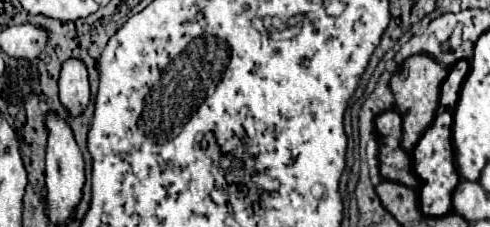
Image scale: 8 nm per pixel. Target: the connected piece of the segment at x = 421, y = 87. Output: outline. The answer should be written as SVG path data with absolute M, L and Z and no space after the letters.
M415 54L411 58L407 58L397 72L391 78L391 90L395 96L395 106L397 112L403 118L403 138L401 138L401 146L407 152L413 152L413 148L417 146L417 142L421 140L423 132L431 126L433 118L435 118L435 110L439 106L439 90L443 80L447 78L447 68L441 66L437 60L433 60L427 54Z

